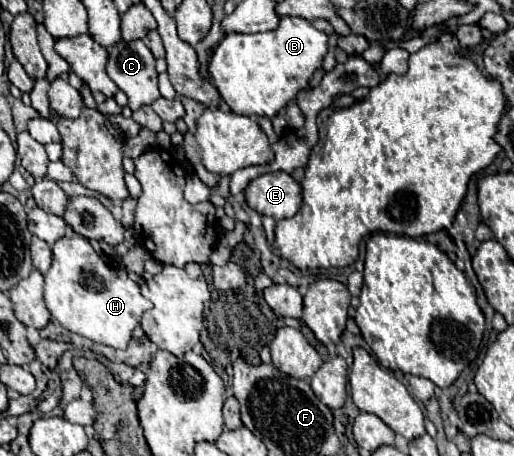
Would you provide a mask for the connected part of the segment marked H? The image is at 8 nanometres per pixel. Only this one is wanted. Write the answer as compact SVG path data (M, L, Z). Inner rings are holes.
M82 236L60 238L52 246L52 254L54 262L44 276L44 300L50 314L70 332L110 348L126 348L142 314L152 308L152 304L140 294L140 288L128 278L126 268L116 260L96 254L92 244ZM84 272L96 276L100 284L80 284Z

